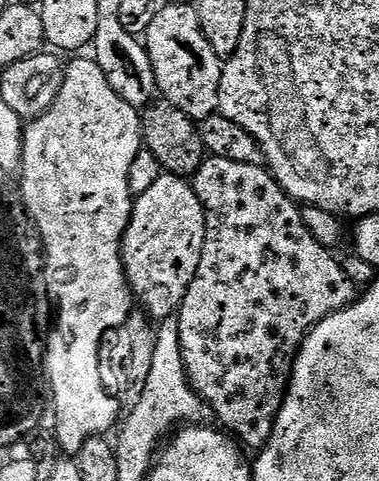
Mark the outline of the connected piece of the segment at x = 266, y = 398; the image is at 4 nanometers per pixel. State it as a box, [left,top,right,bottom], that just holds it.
[176,157,360,449]

